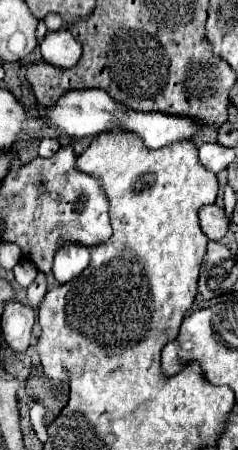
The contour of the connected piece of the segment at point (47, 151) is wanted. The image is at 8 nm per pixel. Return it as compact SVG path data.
M45 137L45 139L41 139L41 145L39 145L39 151L37 151L37 153L39 153L39 157L51 157L59 147L61 147L61 145L59 145L57 141Z

